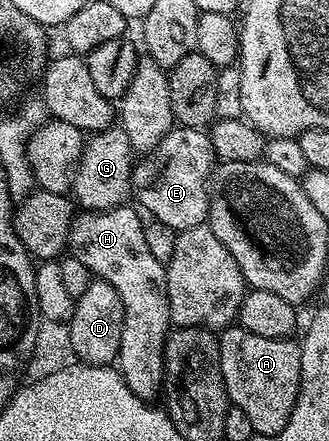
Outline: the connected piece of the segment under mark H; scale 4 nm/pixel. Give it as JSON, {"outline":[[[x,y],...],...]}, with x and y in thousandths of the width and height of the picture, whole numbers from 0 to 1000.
{"outline":[[[380,463],[331,476],[261,476],[234,483],[219,497],[219,515],[207,528],[204,565],[213,569],[216,583],[249,590],[249,599],[261,599],[261,608],[274,608],[283,626],[322,635],[322,644],[334,644],[347,651],[347,662],[359,662],[377,692],[359,837],[395,884],[407,889],[407,898],[459,914],[465,907],[483,905],[492,893],[498,782],[517,755],[523,719],[505,662],[502,596],[468,590],[438,533],[441,497],[426,497],[395,469],[398,465]]]}

